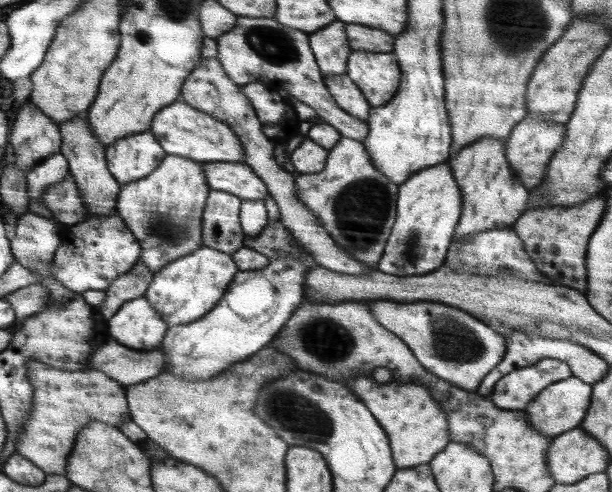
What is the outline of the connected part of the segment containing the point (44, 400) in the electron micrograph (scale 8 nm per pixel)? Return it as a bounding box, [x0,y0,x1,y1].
[18,361,133,476]

